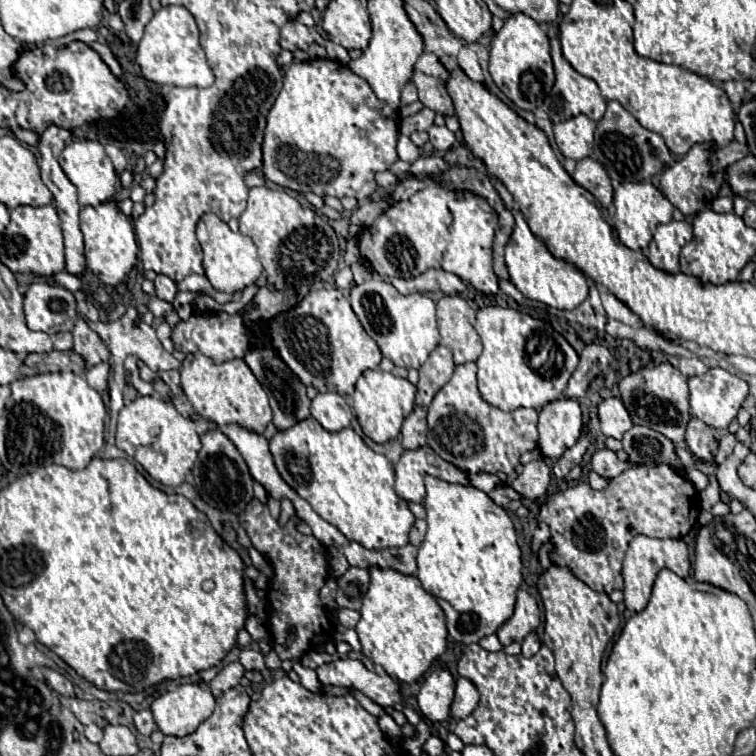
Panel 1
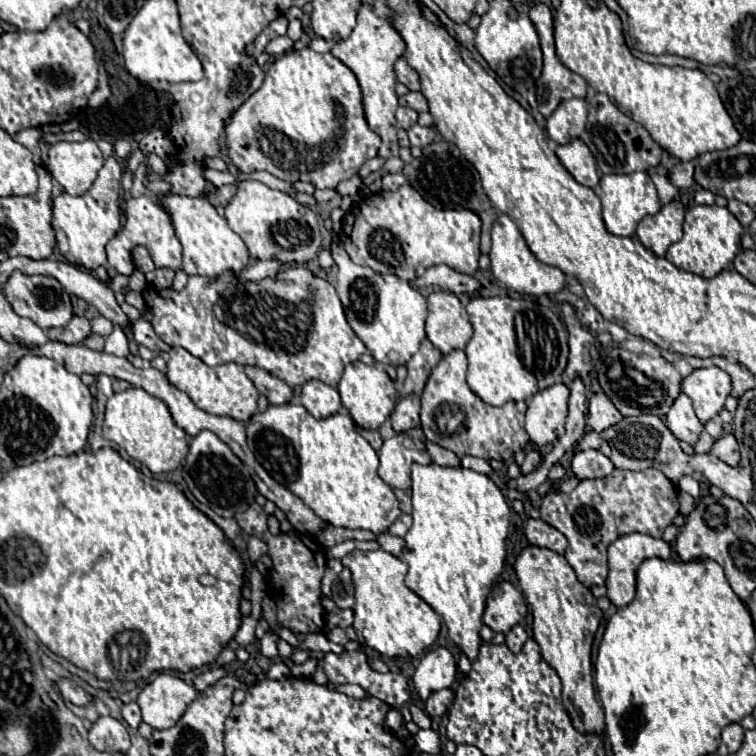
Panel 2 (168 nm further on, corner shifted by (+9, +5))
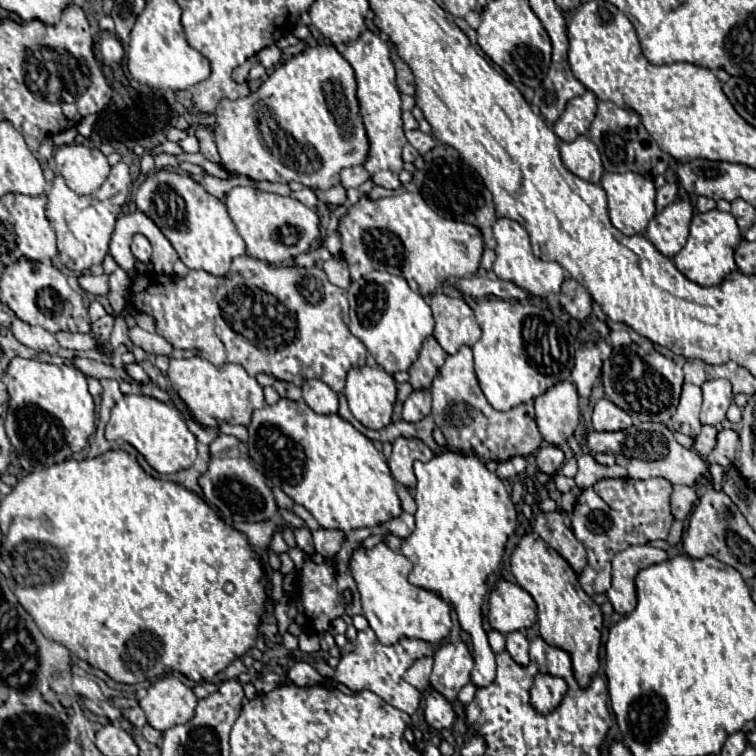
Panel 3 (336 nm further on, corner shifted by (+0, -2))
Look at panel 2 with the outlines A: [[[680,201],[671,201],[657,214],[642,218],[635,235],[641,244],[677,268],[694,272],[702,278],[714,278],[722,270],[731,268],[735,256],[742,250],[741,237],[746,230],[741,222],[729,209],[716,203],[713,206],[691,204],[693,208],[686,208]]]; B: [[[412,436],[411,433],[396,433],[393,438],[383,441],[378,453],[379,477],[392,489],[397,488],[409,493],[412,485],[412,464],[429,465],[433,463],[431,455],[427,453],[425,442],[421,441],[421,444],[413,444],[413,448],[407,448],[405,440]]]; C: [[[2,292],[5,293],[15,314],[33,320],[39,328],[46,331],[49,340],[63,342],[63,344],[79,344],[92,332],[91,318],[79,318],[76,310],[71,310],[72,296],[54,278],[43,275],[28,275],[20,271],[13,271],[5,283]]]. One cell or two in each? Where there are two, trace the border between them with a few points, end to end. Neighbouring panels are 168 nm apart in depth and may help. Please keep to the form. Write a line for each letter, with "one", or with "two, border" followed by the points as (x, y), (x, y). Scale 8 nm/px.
A: two, border (685, 207), (681, 227), (682, 235), (666, 250), (666, 254), (663, 256)
B: one
C: two, border (76, 313), (64, 325), (49, 327), (45, 330)

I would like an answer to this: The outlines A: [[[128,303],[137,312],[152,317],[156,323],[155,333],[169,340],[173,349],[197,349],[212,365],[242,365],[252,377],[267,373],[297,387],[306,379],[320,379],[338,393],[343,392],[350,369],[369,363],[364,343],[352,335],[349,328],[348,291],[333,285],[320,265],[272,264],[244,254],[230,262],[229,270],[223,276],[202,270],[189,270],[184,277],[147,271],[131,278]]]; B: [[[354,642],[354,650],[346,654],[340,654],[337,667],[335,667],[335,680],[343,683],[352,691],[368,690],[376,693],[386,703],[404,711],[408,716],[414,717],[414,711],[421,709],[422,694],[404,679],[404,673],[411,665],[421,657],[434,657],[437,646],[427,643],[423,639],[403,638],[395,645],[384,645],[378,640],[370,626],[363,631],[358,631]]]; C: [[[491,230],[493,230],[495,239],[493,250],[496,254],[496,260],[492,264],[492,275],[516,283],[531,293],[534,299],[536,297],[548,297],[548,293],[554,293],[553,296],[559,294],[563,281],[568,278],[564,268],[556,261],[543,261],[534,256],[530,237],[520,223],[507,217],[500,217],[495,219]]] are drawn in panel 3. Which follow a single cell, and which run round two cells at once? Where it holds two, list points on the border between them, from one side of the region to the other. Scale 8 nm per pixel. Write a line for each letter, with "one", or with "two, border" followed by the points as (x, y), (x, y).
A: one
B: one
C: one

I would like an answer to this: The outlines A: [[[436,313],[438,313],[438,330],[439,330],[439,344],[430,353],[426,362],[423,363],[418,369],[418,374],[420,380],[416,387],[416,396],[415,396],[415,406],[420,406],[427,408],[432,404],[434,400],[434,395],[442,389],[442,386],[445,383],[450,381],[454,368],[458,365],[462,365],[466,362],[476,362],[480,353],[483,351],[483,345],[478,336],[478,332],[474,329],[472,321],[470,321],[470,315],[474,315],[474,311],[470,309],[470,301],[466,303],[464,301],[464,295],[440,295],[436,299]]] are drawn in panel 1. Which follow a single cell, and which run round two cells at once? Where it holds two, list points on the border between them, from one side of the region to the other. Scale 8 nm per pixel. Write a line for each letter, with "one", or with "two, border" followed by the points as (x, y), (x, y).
A: two, border (438, 344), (442, 344), (450, 349), (452, 360), (457, 365)

